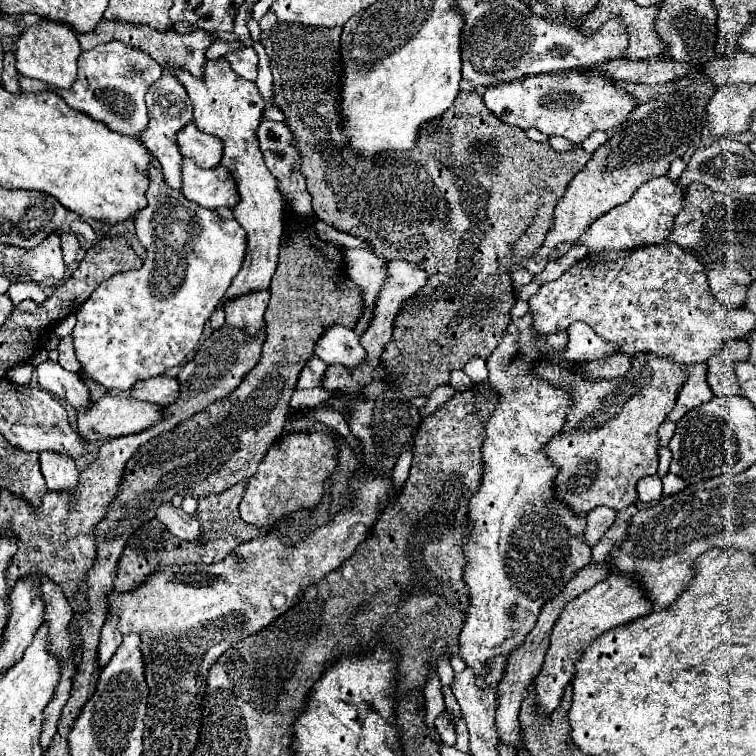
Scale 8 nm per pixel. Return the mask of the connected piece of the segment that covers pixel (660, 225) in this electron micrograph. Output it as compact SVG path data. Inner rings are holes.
M655 177L645 185L641 185L627 203L623 203L621 207L613 207L609 213L593 221L593 225L589 225L589 229L581 235L579 241L561 243L557 245L557 249L561 253L567 253L571 245L583 245L591 253L601 253L613 249L633 249L645 243L655 243L655 245L663 243L665 237L671 233L673 217L679 213L679 209L683 209L683 205L685 205L685 193L677 189L677 185L671 179Z

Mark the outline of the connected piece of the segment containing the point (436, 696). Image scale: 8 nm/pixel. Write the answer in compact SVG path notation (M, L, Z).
M433 667L429 669L429 679L427 679L427 685L425 685L425 707L427 707L425 723L434 742L440 745L442 741L435 728L434 721L443 713L445 699L443 699L443 693L441 693L441 681L439 681L437 671Z

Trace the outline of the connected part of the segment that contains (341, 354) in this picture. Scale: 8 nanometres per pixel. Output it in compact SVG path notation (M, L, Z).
M333 325L333 329L323 333L315 345L315 355L327 365L343 365L347 369L355 369L367 359L367 351L361 347L359 337L341 325Z

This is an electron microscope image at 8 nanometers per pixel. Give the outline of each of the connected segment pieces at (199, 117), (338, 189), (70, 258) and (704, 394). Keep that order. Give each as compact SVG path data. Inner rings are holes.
M215 59L215 61L207 61L205 65L205 79L197 79L181 69L175 71L175 77L183 83L183 87L187 89L191 101L193 101L193 121L195 125L199 127L199 131L203 133L211 133L215 137L219 137L223 141L223 159L221 159L221 165L227 167L239 187L239 203L233 207L233 217L237 223L243 225L243 229L247 231L247 255L245 255L245 263L241 267L241 271L237 273L237 277L233 279L229 291L225 293L225 299L221 299L219 307L225 303L225 301L233 301L237 297L243 297L247 293L253 293L253 291L263 291L263 289L269 289L269 281L275 273L275 267L277 267L277 255L279 255L279 245L281 245L281 235L283 235L283 199L279 195L279 189L277 189L277 181L273 179L273 175L269 173L263 157L261 157L261 149L259 149L259 141L257 141L257 127L261 123L261 111L265 107L263 103L263 97L257 89L255 83L249 83L241 77L237 77L237 73L233 73L233 69L229 67L229 63L225 63L223 59Z
M277 23L277 29L271 29L269 33L261 31L261 43L271 59L271 73L273 73L273 105L279 107L285 115L285 123L289 127L289 131L293 133L293 145L297 145L297 151L301 153L301 169L305 173L307 179L307 189L313 197L313 209L315 215L319 219L323 219L327 225L337 227L339 231L345 231L349 235L361 237L365 241L369 241L371 251L379 257L385 259L405 259L411 263L421 265L427 273L429 273L429 281L427 285L421 289L419 295L415 295L413 299L409 299L401 313L395 319L395 327L393 327L393 339L389 341L389 345L383 351L383 367L387 371L387 377L383 381L375 381L371 385L367 385L363 389L365 399L377 399L377 397L389 397L389 399L411 399L417 395L425 395L429 397L431 391L443 383L449 383L449 375L455 369L463 369L463 365L473 359L473 357L481 357L487 359L491 355L491 351L499 345L509 321L511 321L511 307L517 301L513 283L509 279L507 267L509 265L521 265L519 261L525 257L531 257L545 241L545 233L549 233L549 229L553 227L553 209L557 205L557 201L563 197L569 181L573 181L573 177L587 165L587 161L591 159L591 153L583 151L581 147L575 147L571 151L555 151L549 143L535 143L531 141L525 131L521 131L519 127L509 127L507 123L499 121L483 103L483 97L479 93L479 89L471 89L471 91L461 91L457 95L457 101L453 101L453 105L447 109L445 115L435 117L433 121L427 121L425 125L421 125L421 133L417 139L417 145L409 151L381 151L373 157L357 157L357 153L353 153L353 149L349 149L349 137L345 137L339 129L341 129L341 113L339 113L339 85L341 85L341 77L343 77L343 61L341 61L341 27L321 27L321 29L313 29L311 25L289 25L289 23ZM479 147L487 147L491 153L497 155L497 163L489 165L485 159L481 159L481 151Z
M71 231L61 233L61 249L63 249L63 257L65 257L65 265L71 265L79 253L79 241L77 235Z
M705 363L689 365L687 375L689 377L687 377L683 389L679 391L677 405L675 405L673 413L669 413L669 421L679 421L687 411L713 399L713 391L709 389L709 383L707 383L707 365Z

